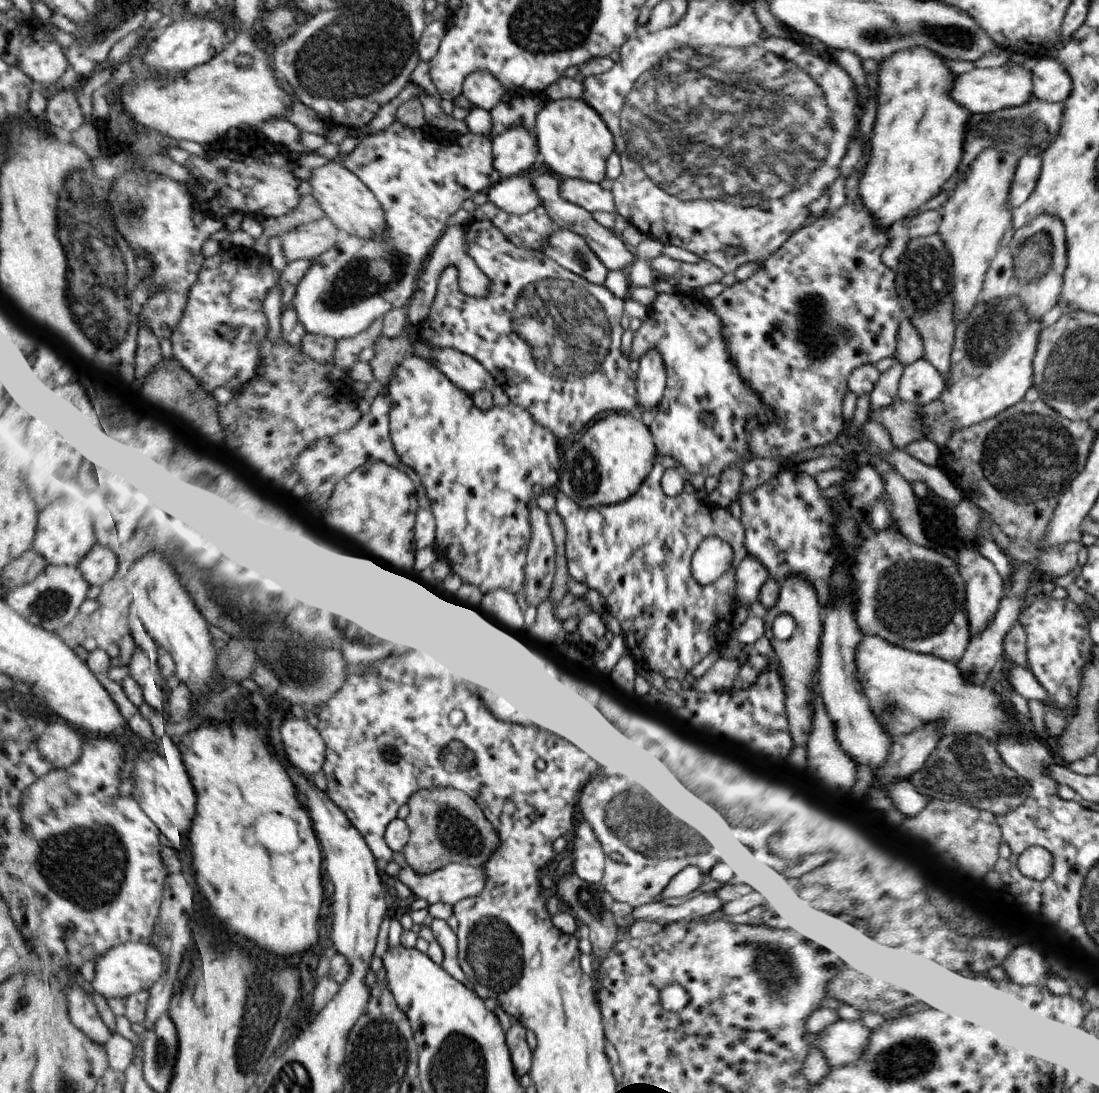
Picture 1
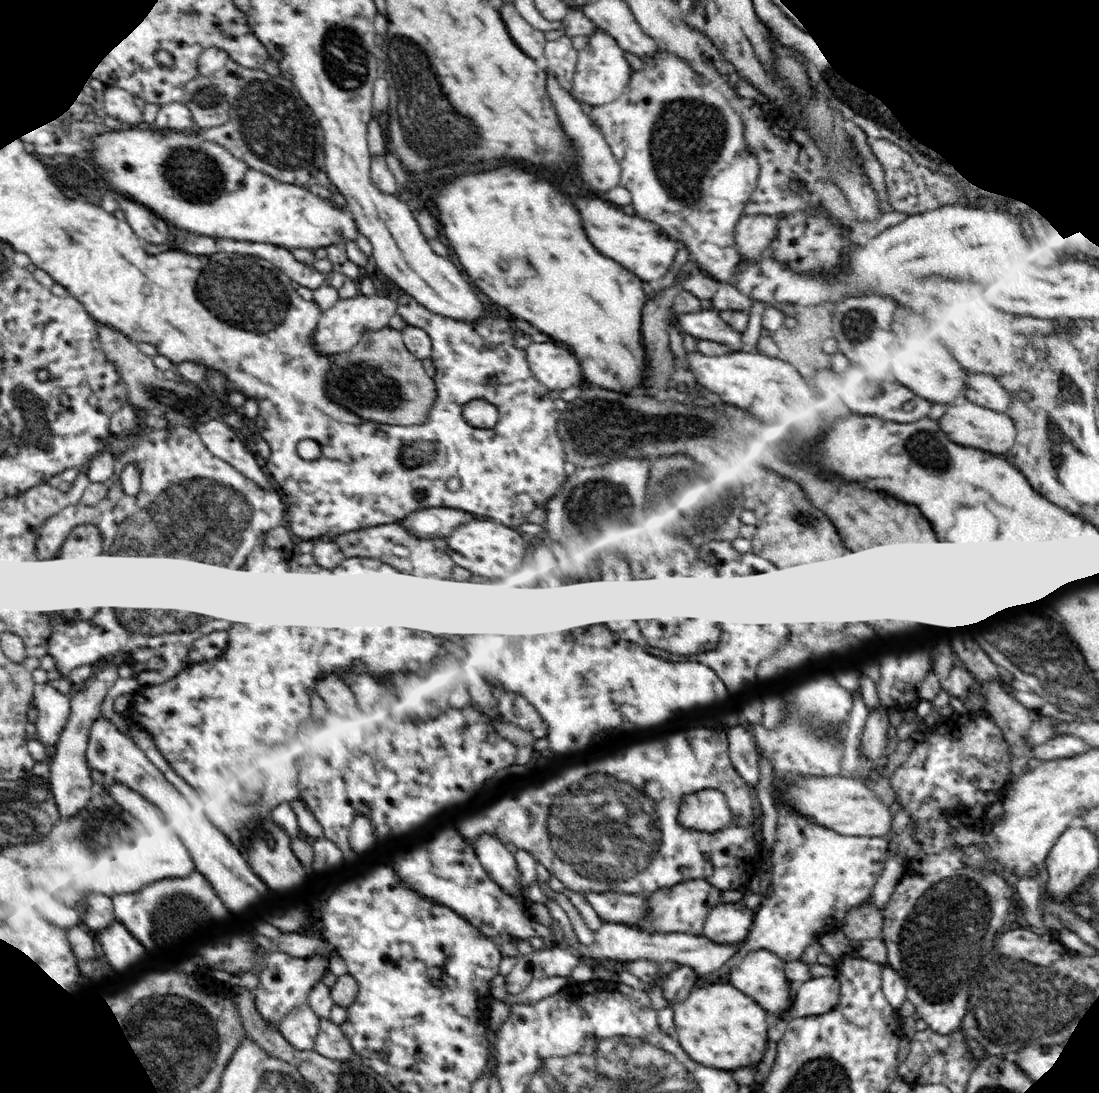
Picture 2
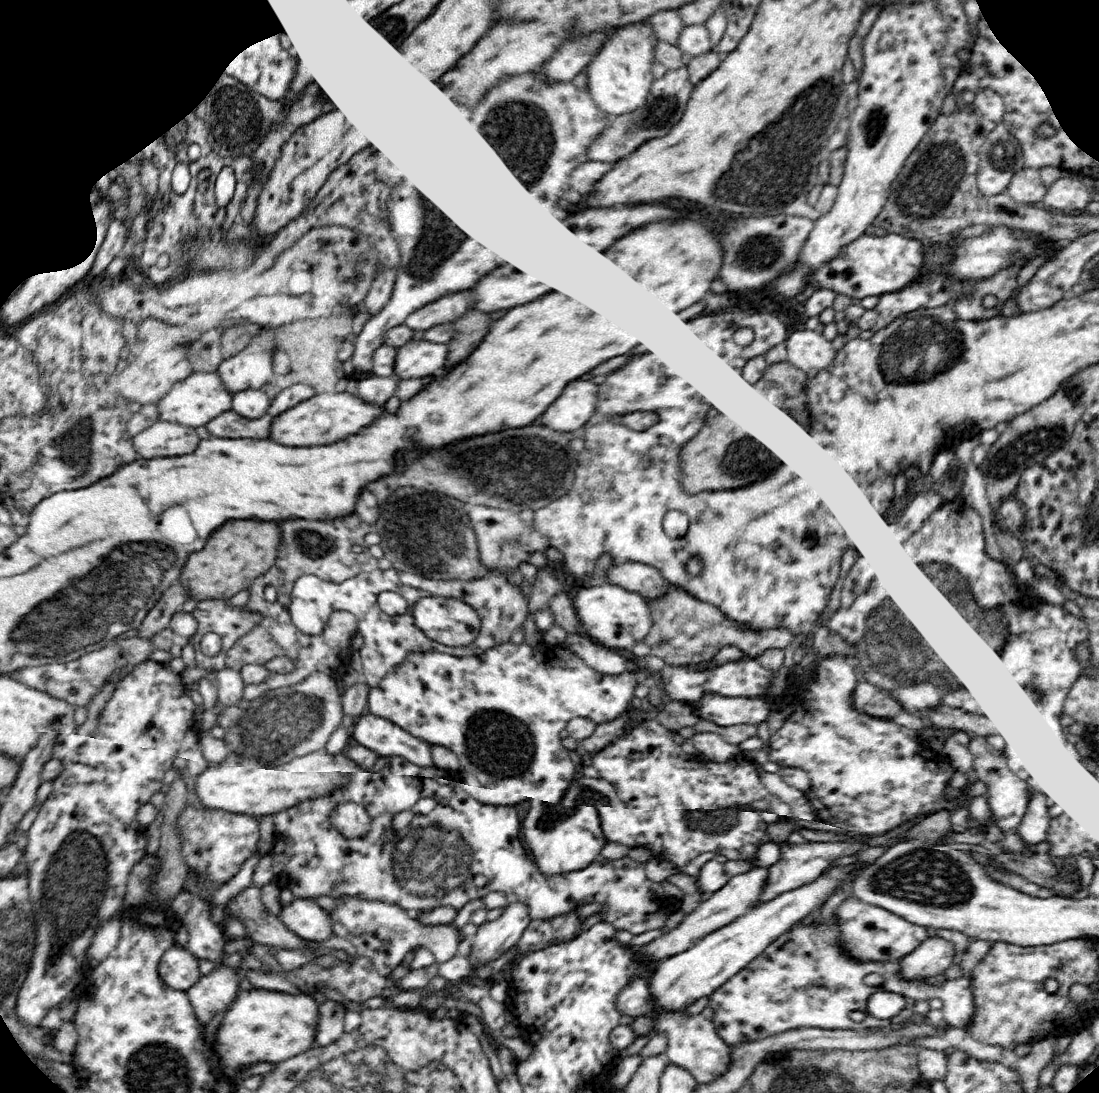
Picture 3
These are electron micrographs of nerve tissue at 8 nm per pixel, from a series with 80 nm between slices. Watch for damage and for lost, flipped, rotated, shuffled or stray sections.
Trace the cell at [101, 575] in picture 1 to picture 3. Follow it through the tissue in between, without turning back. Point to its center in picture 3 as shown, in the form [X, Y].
[252, 405]

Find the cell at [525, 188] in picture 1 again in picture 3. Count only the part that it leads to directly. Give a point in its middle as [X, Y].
[306, 918]

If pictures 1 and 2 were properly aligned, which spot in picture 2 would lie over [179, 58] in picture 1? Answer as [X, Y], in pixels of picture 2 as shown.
[1073, 833]

